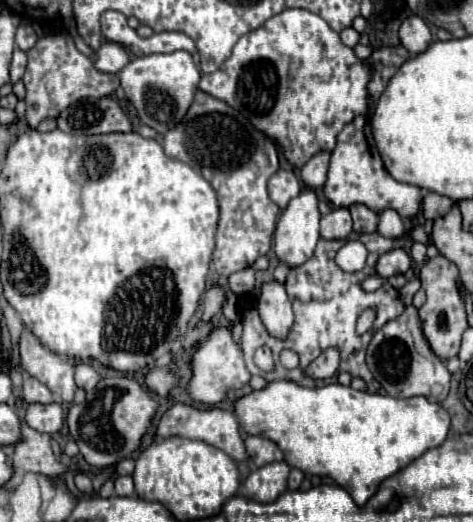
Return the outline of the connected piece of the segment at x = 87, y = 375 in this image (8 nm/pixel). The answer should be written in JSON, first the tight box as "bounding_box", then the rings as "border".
{"bounding_box":[76,364,100,392],"border":[[[78,364],[76,366],[76,384],[78,388],[84,388],[86,392],[94,390],[94,386],[100,382],[100,376],[90,364]]]}

